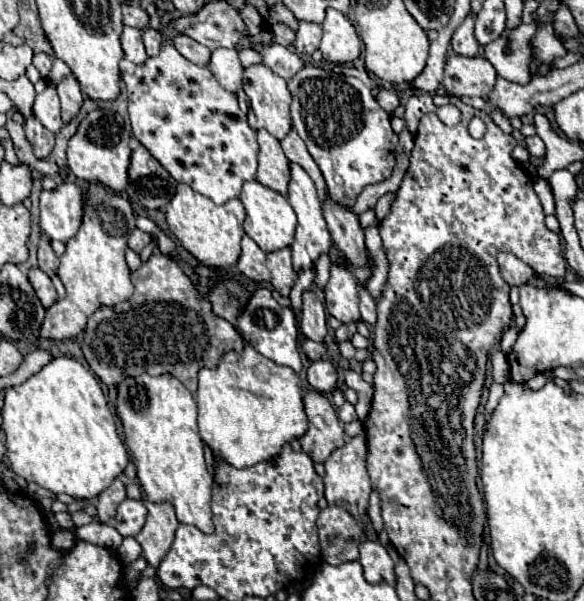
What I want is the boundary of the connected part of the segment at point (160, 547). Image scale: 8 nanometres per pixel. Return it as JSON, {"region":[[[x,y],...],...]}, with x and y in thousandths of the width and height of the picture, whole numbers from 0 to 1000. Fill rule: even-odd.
{"region":[[[212,787],[204,792],[214,809],[223,805],[236,805],[243,822],[245,835],[255,849],[252,855],[252,869],[245,875],[245,882],[231,892],[231,899],[241,905],[245,922],[241,928],[252,932],[255,942],[269,945],[272,935],[279,932],[279,922],[286,922],[286,915],[293,912],[293,902],[300,895],[300,882],[307,879],[307,869],[300,862],[300,849],[289,835],[276,835],[276,839],[262,839],[248,829],[238,799],[235,795],[221,795]]]}

